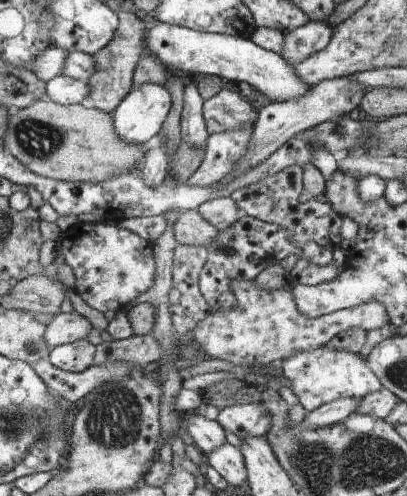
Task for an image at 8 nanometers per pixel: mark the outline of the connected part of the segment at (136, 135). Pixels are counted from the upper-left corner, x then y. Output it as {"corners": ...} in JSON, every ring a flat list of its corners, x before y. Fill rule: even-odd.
{"corners":[[145,82,139,88,132,88,112,112,117,134,125,142,147,142,161,130,171,102,165,85]]}

